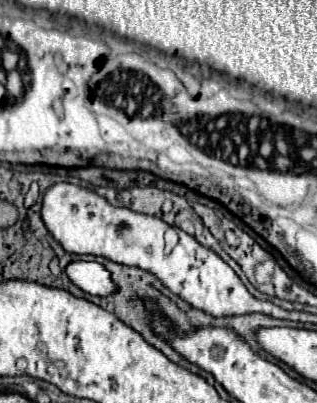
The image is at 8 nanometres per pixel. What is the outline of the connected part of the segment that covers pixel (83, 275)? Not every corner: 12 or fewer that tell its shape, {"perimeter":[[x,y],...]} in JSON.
{"perimeter":[[71,262],[67,274],[93,296],[115,288],[109,272],[95,262]]}

